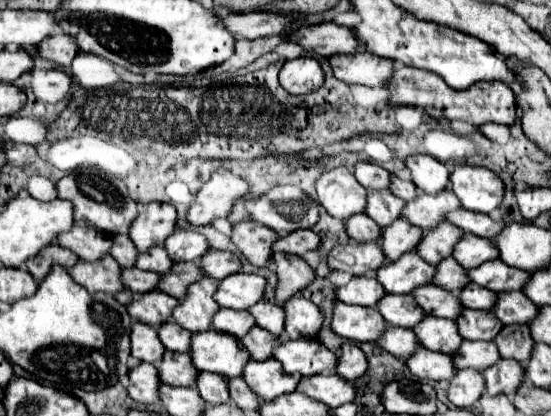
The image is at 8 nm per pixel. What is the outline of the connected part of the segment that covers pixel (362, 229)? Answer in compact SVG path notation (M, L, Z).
M354 213L346 219L346 233L354 241L378 239L378 231L380 227L366 213Z

